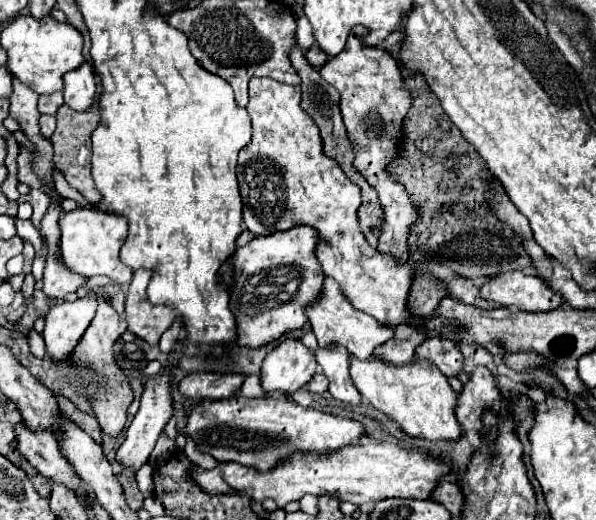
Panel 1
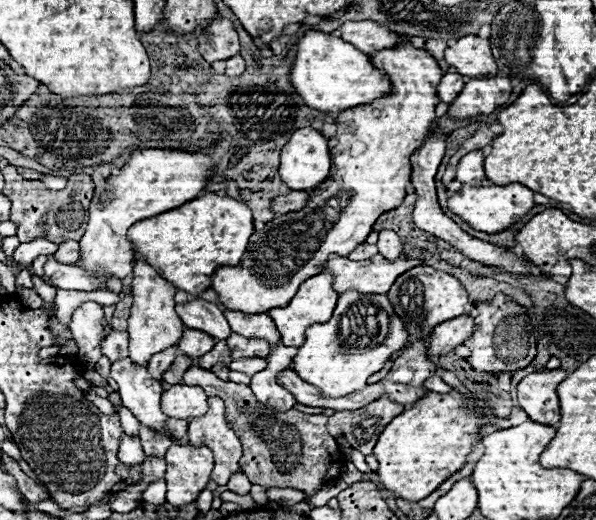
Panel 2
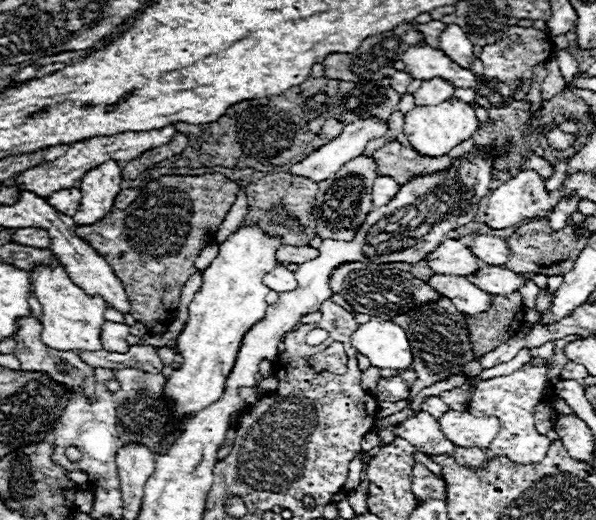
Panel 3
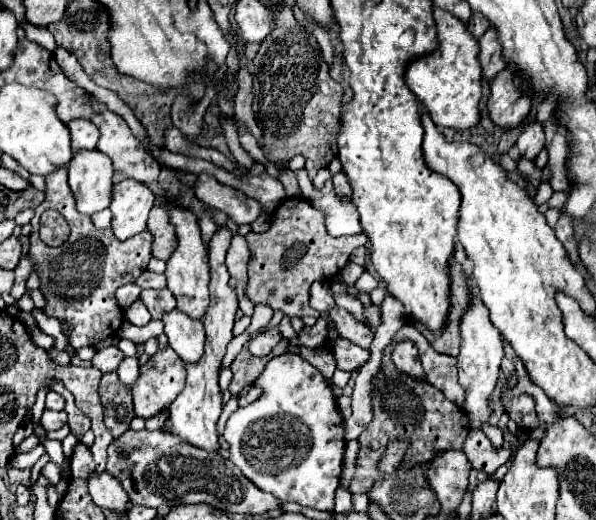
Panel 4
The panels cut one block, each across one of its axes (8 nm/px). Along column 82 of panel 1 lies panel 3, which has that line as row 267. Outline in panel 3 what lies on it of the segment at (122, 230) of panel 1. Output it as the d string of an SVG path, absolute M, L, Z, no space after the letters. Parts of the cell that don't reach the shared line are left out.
M258 224L240 226L220 244L214 262L202 272L202 286L188 306L188 322L176 338L178 352L184 358L164 386L164 394L174 402L176 416L190 416L210 406L222 396L224 380L232 372L238 348L252 324L264 318L266 294L270 288L262 278L278 266L276 250L282 246L278 236L268 236Z

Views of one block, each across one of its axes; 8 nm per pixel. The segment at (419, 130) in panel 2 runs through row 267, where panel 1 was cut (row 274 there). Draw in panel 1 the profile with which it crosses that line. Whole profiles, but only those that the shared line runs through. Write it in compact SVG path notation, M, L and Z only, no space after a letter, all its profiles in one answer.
M296 226L286 234L270 234L254 238L234 252L228 266L222 268L222 282L236 278L236 290L230 308L236 316L238 346L260 348L282 334L300 330L308 322L308 306L322 294L324 274L316 258L318 234L310 226Z

